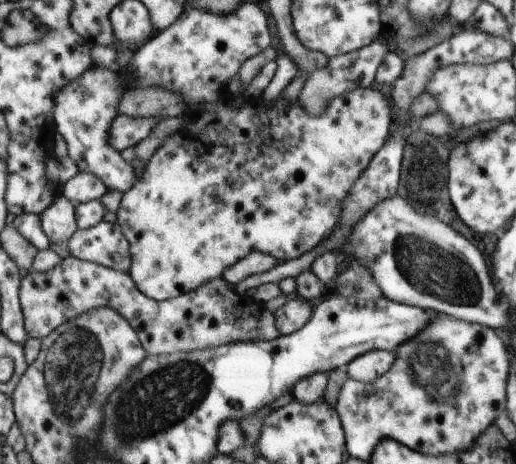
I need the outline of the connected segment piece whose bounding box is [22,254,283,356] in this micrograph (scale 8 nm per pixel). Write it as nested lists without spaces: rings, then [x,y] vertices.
[[[71,254],[63,259],[56,268],[48,272],[34,271],[23,278],[22,300],[24,312],[27,315],[27,328],[31,338],[47,339],[64,324],[79,316],[87,315],[97,308],[113,308],[123,313],[132,326],[142,335],[144,348],[150,355],[166,356],[175,352],[194,352],[207,348],[220,348],[236,342],[273,341],[282,338],[278,328],[277,314],[268,309],[265,303],[258,303],[245,294],[240,294],[236,288],[230,288],[230,282],[223,276],[218,280],[206,283],[194,292],[183,294],[175,299],[159,301],[144,294],[136,284],[131,272],[120,272],[114,268],[98,264]]]

